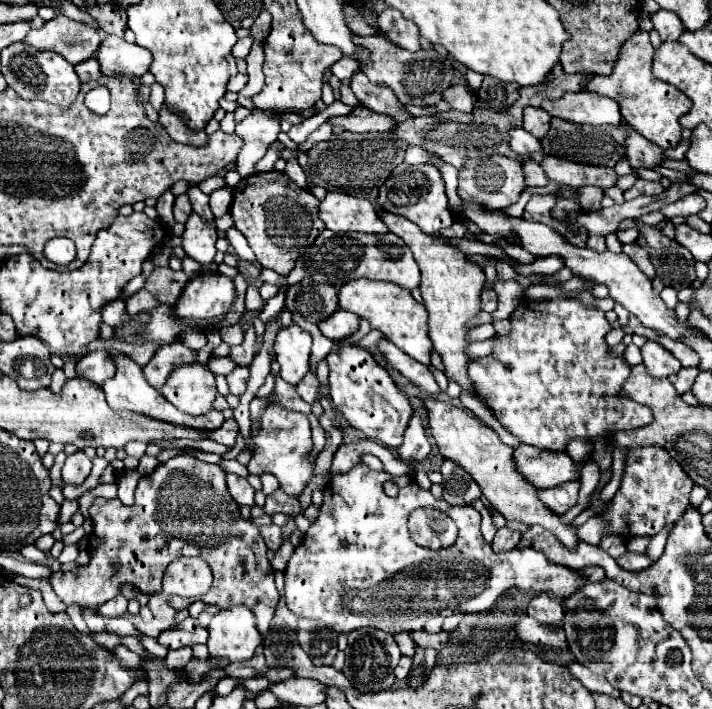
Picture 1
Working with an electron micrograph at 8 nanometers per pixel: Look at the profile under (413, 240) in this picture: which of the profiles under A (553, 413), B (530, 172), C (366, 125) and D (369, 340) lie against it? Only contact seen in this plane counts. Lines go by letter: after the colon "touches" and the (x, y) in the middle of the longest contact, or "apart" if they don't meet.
A: touches (469, 378)
B: apart
C: apart
D: apart

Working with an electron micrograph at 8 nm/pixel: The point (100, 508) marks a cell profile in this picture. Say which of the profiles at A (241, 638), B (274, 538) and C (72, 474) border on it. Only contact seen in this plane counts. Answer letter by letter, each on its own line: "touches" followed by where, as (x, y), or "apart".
A: touches (251, 611)
B: touches (262, 538)
C: apart

